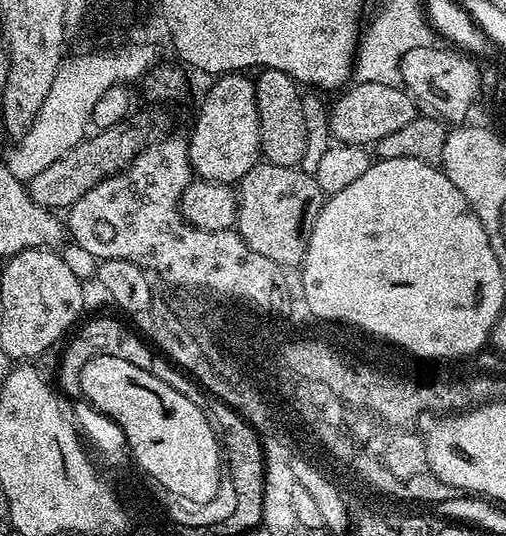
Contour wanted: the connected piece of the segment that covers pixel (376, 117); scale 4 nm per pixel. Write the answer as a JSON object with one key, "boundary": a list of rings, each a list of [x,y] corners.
{"boundary":[[[355,82],[336,96],[339,97],[331,108],[331,132],[340,144],[373,146],[385,138],[385,134],[393,134],[393,130],[401,130],[401,126],[413,122],[417,115],[415,97],[402,86],[394,88],[381,86],[381,82]]]}

